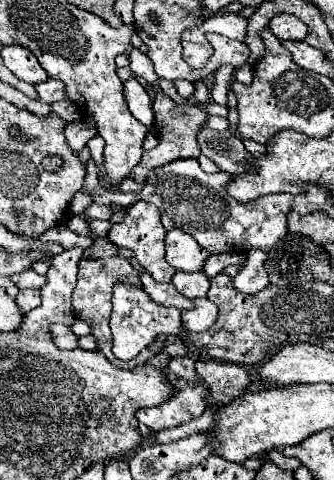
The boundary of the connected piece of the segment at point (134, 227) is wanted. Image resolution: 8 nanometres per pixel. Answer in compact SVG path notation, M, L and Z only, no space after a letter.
M139 201L133 204L125 219L121 223L113 225L108 234L108 238L116 245L130 247L134 251L134 257L154 277L154 281L170 283L172 275L176 273L176 269L172 269L168 265L168 261L164 259L164 237L166 237L166 229L160 223L160 211L158 211L158 221L156 221L156 207L146 203L146 201Z

